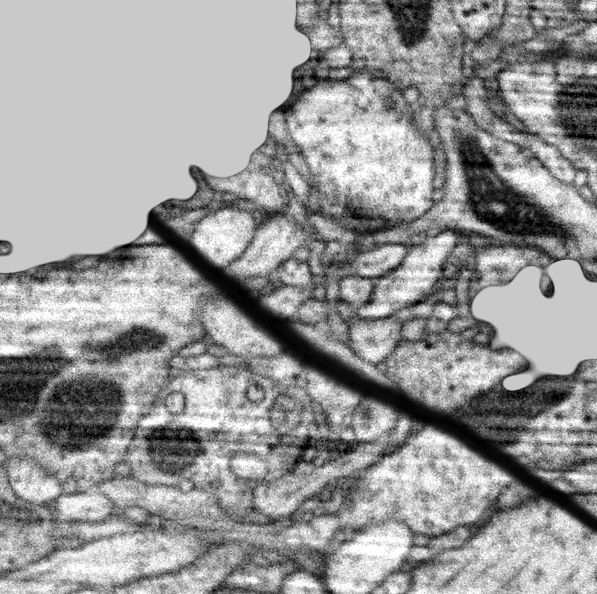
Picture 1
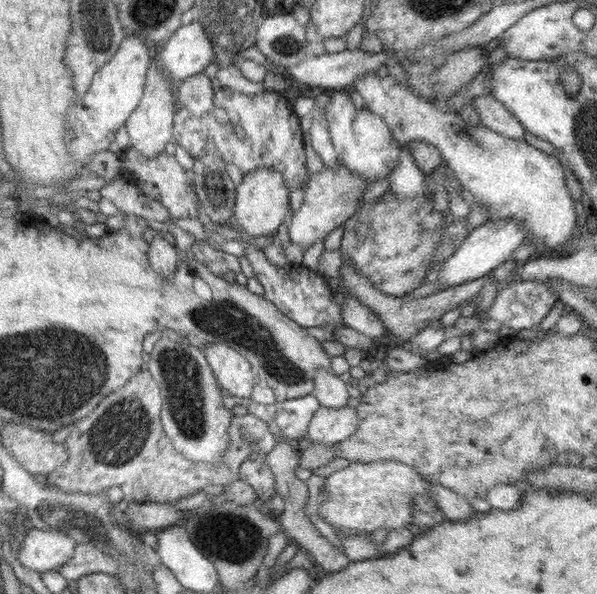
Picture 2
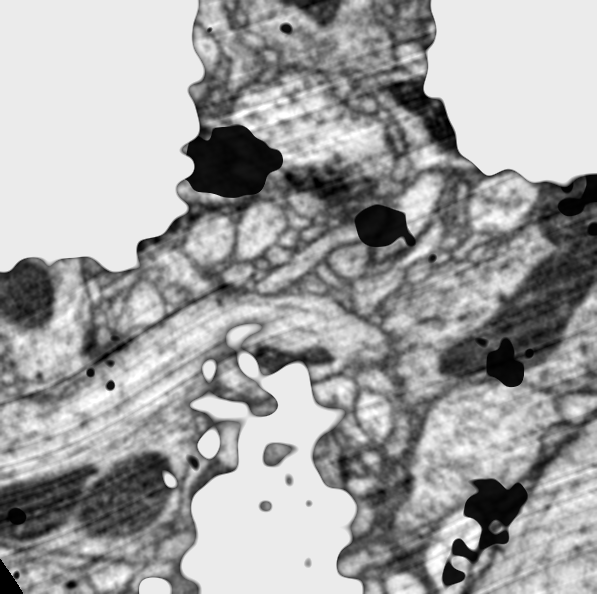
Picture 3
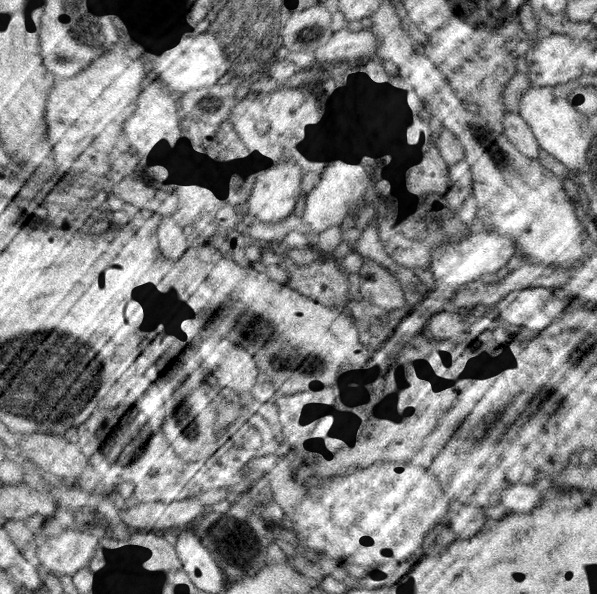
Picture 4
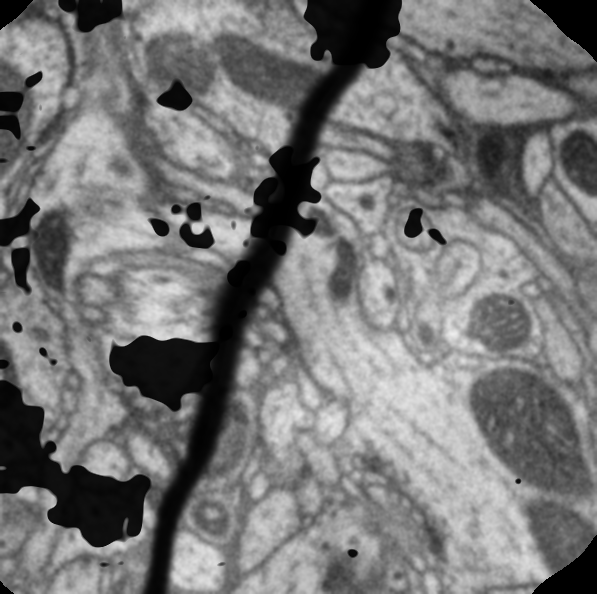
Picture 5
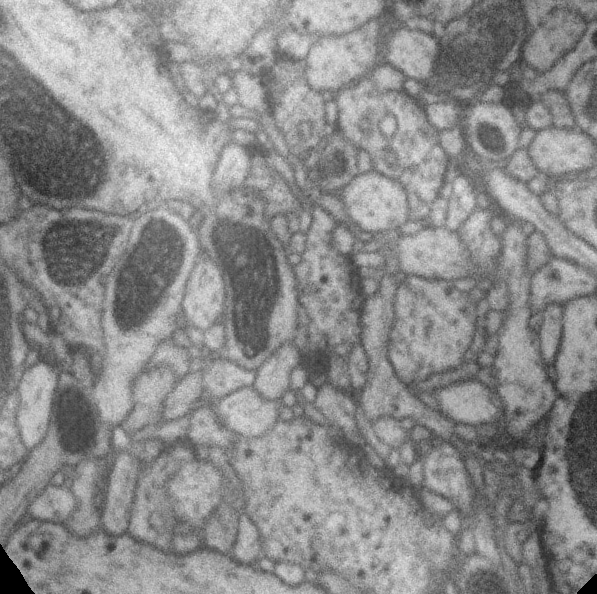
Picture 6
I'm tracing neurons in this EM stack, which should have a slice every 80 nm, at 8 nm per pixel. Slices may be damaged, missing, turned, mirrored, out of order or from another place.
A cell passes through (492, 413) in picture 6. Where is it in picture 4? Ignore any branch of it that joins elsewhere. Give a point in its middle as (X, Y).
(458, 264)

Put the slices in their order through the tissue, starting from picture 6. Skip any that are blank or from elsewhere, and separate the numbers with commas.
6, 2, 4, 5, 3, 1

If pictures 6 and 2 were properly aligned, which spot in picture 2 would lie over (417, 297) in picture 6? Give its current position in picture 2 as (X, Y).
(360, 231)

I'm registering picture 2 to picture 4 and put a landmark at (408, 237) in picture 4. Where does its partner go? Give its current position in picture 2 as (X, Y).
(389, 256)

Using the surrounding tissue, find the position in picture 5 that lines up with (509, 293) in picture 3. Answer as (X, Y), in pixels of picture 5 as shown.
(280, 112)

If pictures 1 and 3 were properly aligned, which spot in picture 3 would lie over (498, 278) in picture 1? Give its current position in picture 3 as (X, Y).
(490, 199)

